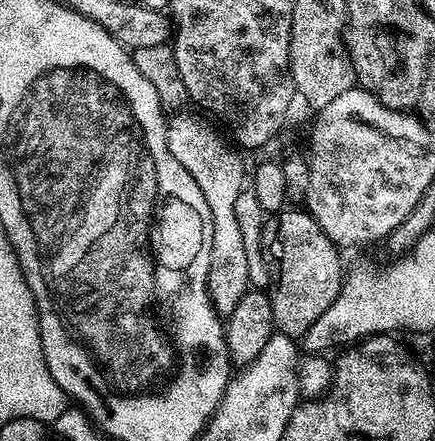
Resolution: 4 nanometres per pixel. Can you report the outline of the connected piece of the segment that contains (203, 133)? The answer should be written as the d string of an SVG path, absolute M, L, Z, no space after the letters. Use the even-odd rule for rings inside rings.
M178 110L166 119L165 137L167 150L195 178L203 199L211 210L211 262L207 274L209 303L218 314L231 313L236 304L250 291L247 274L247 254L243 246L243 237L239 231L239 222L235 218L235 198L243 190L247 172L241 169L241 160L229 149L230 141L220 136L207 121L204 115L196 111ZM201 115L201 116L196 116Z

